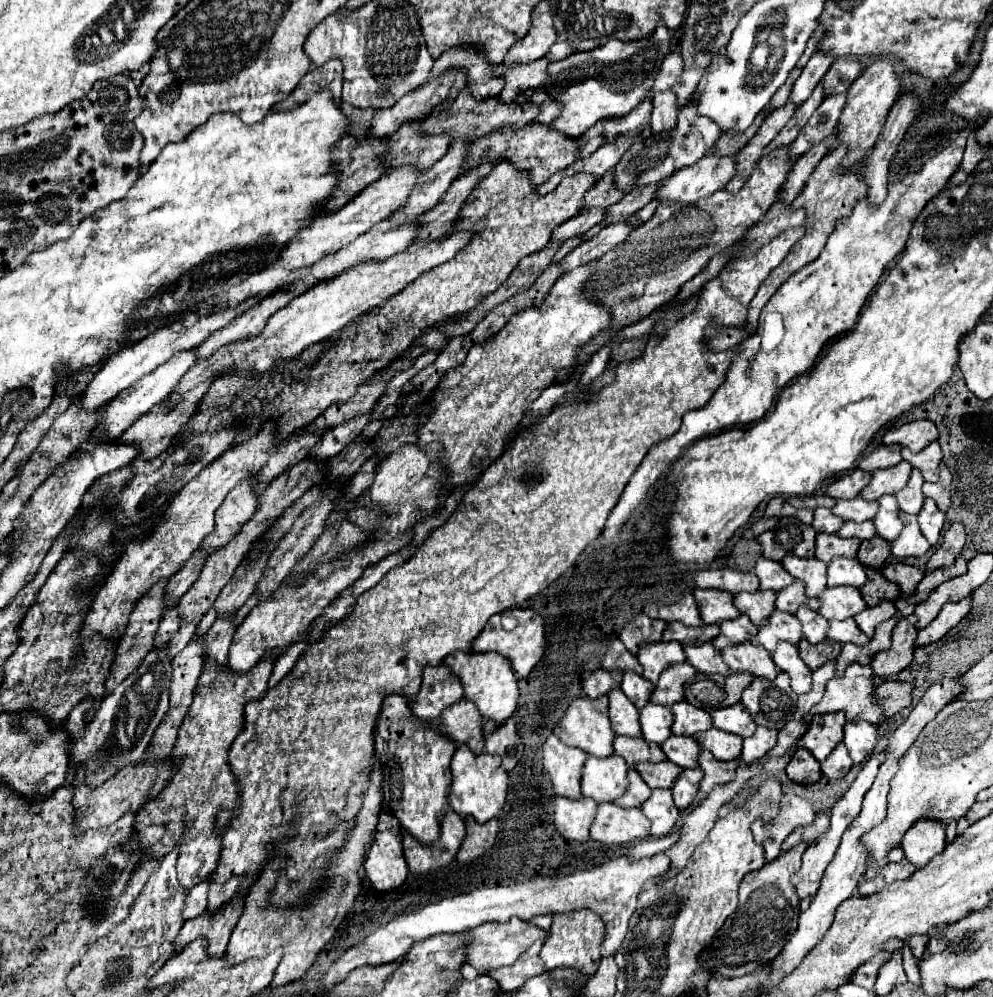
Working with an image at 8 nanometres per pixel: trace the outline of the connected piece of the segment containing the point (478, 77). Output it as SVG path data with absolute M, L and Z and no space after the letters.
M460 44L436 58L432 76L438 76L446 68L458 66L468 70L468 90L476 100L498 96L502 92L504 78L494 76L494 64L488 64L488 56L484 56L484 52L472 44Z

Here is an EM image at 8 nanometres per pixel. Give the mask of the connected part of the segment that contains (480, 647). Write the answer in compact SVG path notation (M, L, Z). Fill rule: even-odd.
M506 610L502 614L492 616L492 620L488 620L488 624L484 626L484 630L480 632L480 636L472 642L472 650L474 652L496 652L504 658L510 660L510 666L516 674L516 678L526 678L530 674L530 670L538 664L538 660L544 654L544 646L546 646L546 638L544 638L544 620L542 616L538 616L532 610ZM502 616L512 616L518 620L518 626L514 630L504 630L500 620Z

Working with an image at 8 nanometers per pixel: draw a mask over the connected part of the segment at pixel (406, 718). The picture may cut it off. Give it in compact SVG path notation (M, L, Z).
M404 696L384 700L374 730L374 750L382 764L382 796L390 812L410 836L424 846L432 846L440 840L440 822L450 812L450 760L456 744L442 736L440 730L420 724L410 714L408 704L410 700Z

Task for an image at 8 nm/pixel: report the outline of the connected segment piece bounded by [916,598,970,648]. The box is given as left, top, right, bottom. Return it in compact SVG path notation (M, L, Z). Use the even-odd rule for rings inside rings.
M964 598L956 604L948 602L944 604L944 608L940 610L940 614L922 630L918 630L918 638L916 638L916 648L932 644L936 640L940 640L948 630L952 630L966 614L970 612L970 598Z

